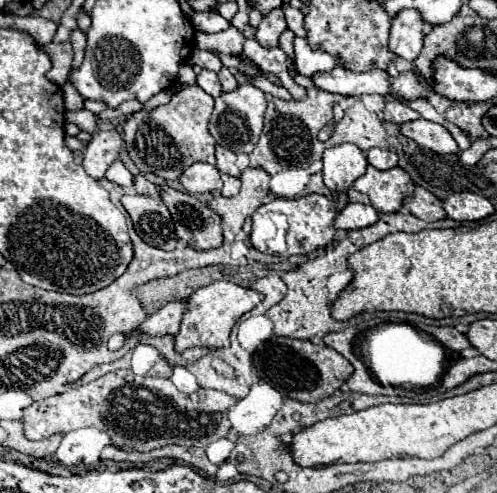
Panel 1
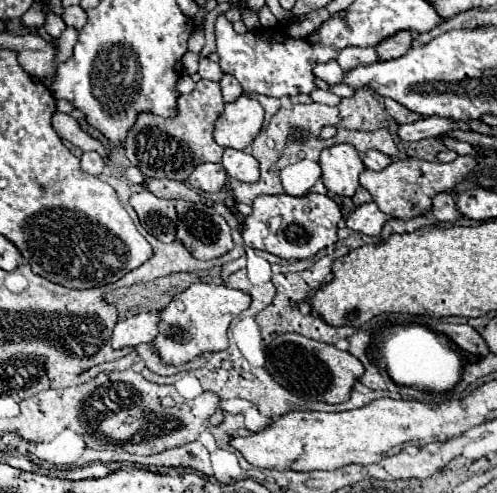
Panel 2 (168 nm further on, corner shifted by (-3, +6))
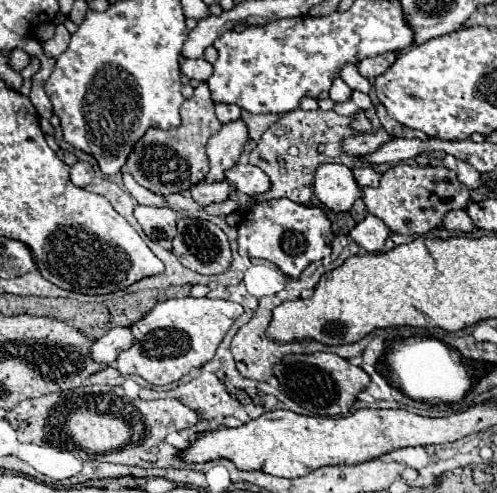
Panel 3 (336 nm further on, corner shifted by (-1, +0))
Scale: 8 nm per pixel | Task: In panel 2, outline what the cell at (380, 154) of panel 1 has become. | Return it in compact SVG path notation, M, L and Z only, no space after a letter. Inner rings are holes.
M367 151L361 159L363 159L363 165L371 171L381 171L391 163L391 157L383 155L381 151Z

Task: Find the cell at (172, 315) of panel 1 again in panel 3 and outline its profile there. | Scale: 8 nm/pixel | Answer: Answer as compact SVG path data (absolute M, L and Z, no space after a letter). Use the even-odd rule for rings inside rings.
M115 327L95 341L95 345L91 347L91 353L93 353L93 359L97 359L99 363L111 365L119 357L119 353L127 351L133 343L135 339L129 327Z

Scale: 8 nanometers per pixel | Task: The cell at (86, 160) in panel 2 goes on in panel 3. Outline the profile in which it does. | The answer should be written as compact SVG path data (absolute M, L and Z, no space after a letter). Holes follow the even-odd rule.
M77 161L77 163L71 167L71 181L73 181L77 187L87 187L93 177L95 177L95 171L93 171L93 167L91 167L87 161Z

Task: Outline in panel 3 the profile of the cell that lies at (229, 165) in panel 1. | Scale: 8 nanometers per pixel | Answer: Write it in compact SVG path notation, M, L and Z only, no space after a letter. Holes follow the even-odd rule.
M233 165L231 169L225 171L227 181L235 187L235 191L245 193L245 195L257 195L265 193L269 189L269 177L255 165Z

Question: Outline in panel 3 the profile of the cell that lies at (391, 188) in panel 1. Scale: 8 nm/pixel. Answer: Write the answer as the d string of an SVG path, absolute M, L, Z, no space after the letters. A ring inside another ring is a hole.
M397 163L381 175L379 187L363 187L363 201L367 211L379 217L393 233L401 235L425 235L433 227L441 225L441 219L451 209L465 209L469 203L469 191L457 179L457 173L447 167L421 167Z

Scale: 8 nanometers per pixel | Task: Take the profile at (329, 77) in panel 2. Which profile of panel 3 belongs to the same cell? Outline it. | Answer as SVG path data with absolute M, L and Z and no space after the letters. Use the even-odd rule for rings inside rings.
M335 77L335 79L333 79L333 85L331 85L331 89L329 89L329 97L331 97L333 101L347 101L349 95L351 95L351 89L343 83L341 77Z

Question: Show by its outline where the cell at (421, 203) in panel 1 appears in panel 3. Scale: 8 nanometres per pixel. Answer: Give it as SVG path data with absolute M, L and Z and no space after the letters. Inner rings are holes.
M455 209L443 217L443 227L449 231L469 233L469 231L473 231L473 221L469 219L469 215L463 209Z

